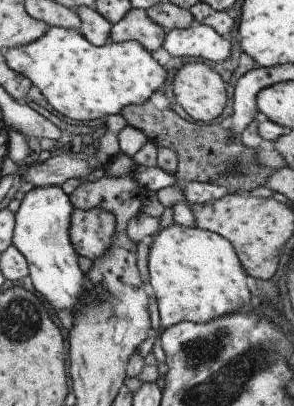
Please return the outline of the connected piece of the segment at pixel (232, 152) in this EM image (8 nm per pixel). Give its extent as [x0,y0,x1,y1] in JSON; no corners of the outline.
[121,100,275,208]

